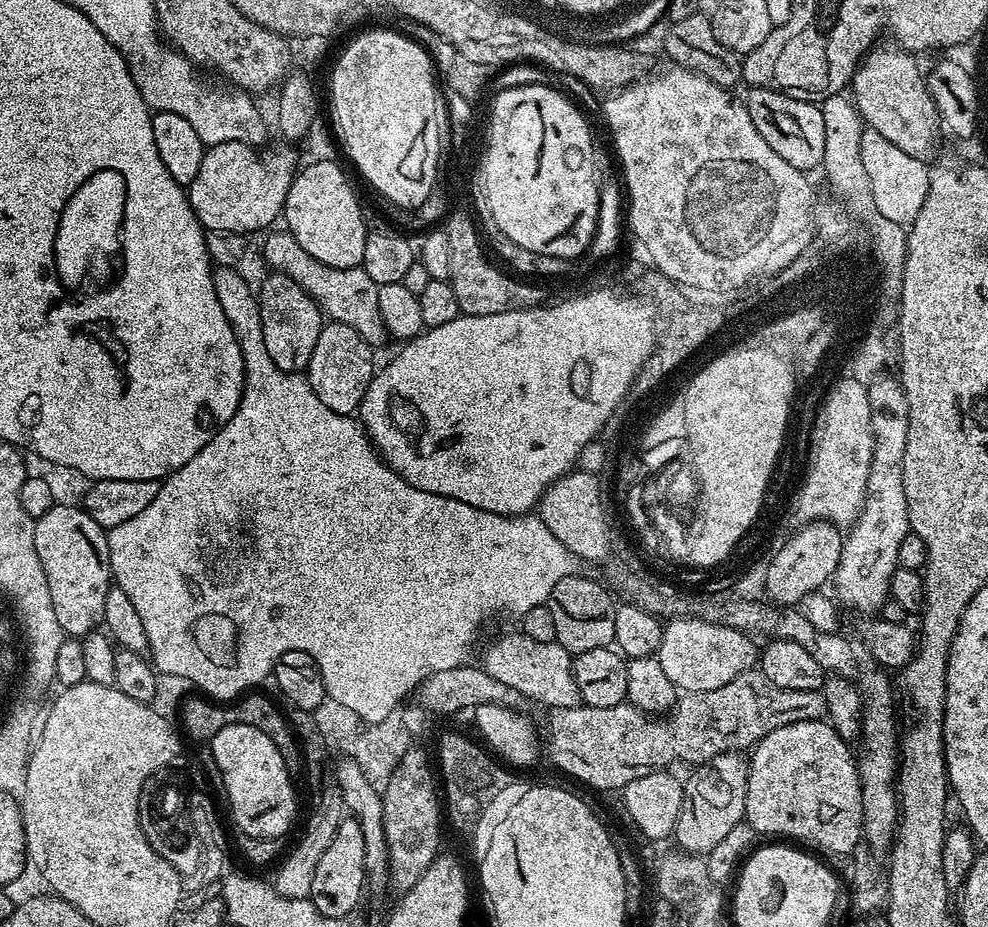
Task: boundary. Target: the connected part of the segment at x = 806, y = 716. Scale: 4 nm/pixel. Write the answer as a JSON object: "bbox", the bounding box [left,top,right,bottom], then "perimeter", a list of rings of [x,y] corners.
{"bbox":[546,670,826,792],"perimeter":[[[749,670],[738,674],[738,678],[734,678],[734,682],[726,682],[726,686],[718,686],[718,690],[683,693],[663,714],[649,714],[627,702],[605,708],[595,708],[583,702],[575,704],[572,708],[553,708],[549,715],[552,717],[548,720],[548,736],[546,732],[546,756],[549,756],[566,775],[573,776],[574,779],[581,780],[582,783],[589,784],[592,788],[601,788],[604,792],[612,792],[615,788],[616,791],[623,790],[627,784],[634,782],[634,778],[642,778],[642,774],[671,769],[673,767],[671,764],[675,760],[681,760],[682,763],[688,764],[687,766],[705,764],[706,761],[718,754],[751,749],[762,737],[770,734],[770,730],[774,730],[778,726],[790,726],[790,722],[802,722],[803,720],[823,720],[826,714],[826,700],[821,691],[784,690],[782,686],[774,686],[774,682],[770,682],[770,678],[766,678],[759,670]]]}

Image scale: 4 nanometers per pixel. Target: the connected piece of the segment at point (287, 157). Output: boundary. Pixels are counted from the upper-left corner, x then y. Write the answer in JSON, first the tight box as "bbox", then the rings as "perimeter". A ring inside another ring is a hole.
{"bbox":[186,142,298,233],"perimeter":[[[222,142],[205,151],[198,178],[186,188],[190,206],[205,230],[263,233],[281,219],[286,194],[298,168],[296,156],[292,152],[272,152],[262,160],[255,152],[242,142]]]}

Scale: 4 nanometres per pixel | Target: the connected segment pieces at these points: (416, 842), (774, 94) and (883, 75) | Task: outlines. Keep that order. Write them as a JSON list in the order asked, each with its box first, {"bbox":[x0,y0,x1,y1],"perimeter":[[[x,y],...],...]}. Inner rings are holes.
[{"bbox":[382,746,442,893],"perimeter":[[[413,746],[401,755],[382,793],[382,826],[388,839],[387,883],[393,884],[397,893],[409,892],[436,860],[441,851],[440,818],[442,822],[442,800],[438,795],[433,761],[428,761],[420,746]]]},{"bbox":[744,87,826,172],"perimeter":[[[751,87],[748,92],[747,96],[744,97],[747,112],[750,114],[751,121],[754,122],[759,134],[769,143],[770,148],[795,169],[803,172],[810,172],[810,169],[814,167],[817,169],[823,163],[826,148],[825,122],[822,119],[819,105],[813,101],[796,99],[793,96],[764,87]]]},{"bbox":[851,46,942,162],"perimeter":[[[899,46],[891,47],[877,47],[861,60],[856,73],[852,75],[851,99],[869,129],[877,131],[905,154],[925,162],[935,161],[942,121],[934,106],[934,98],[930,98],[925,73],[922,68],[920,72],[916,65],[917,57],[913,53],[905,52]]]}]

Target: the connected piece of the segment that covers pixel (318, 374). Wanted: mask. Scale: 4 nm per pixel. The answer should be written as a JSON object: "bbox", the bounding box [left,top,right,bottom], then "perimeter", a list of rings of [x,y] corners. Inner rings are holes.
{"bbox":[306,322,373,416],"perimeter":[[[328,322],[321,327],[318,343],[314,346],[314,354],[310,354],[310,362],[306,369],[306,379],[318,396],[318,402],[330,410],[343,416],[352,416],[364,401],[364,391],[372,381],[373,345],[368,344],[348,324]]]}

